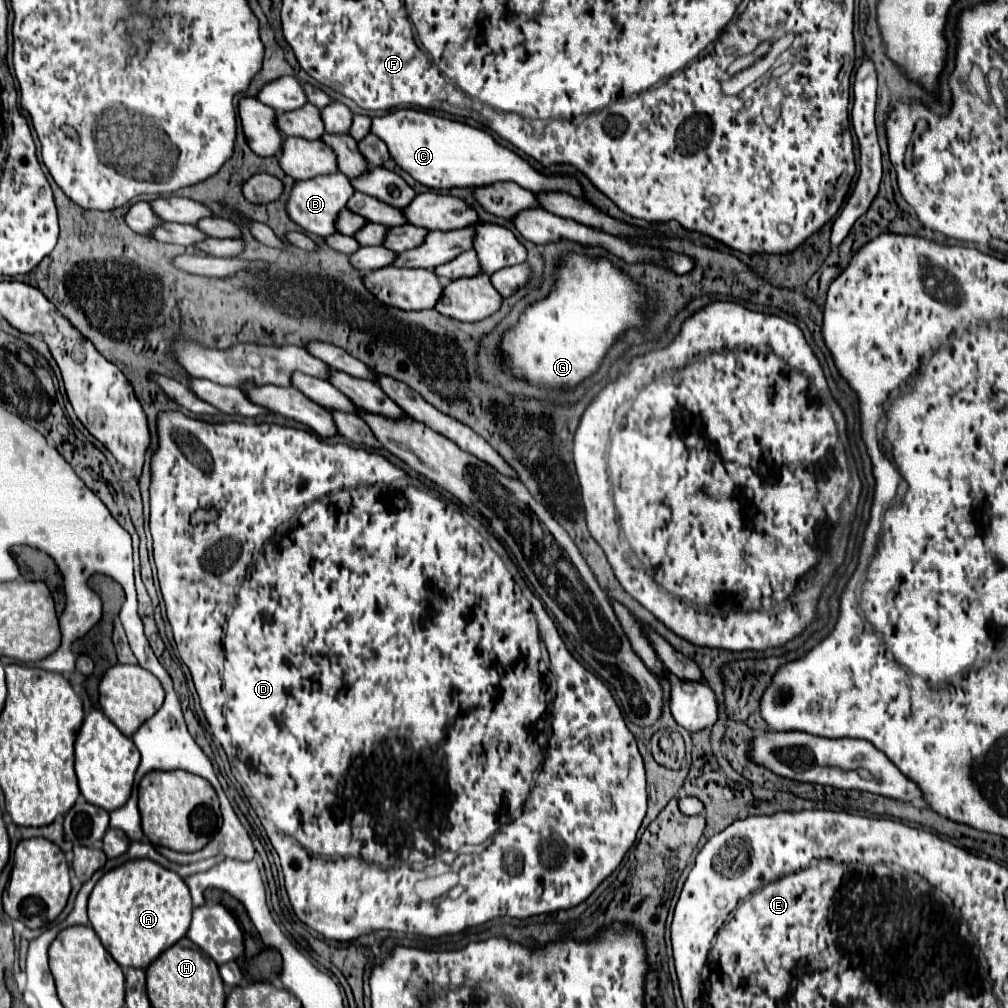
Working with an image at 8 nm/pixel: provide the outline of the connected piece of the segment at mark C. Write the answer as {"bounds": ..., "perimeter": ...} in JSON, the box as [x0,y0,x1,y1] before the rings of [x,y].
{"bounds":[370,109,582,197],"perimeter":[[[398,109],[374,117],[374,127],[370,131],[386,143],[390,157],[398,167],[430,189],[446,191],[452,187],[478,187],[494,181],[514,181],[532,193],[564,191],[574,197],[582,197],[582,189],[574,179],[546,177],[534,171],[526,159],[496,143],[492,135],[460,121],[414,109]]]}

